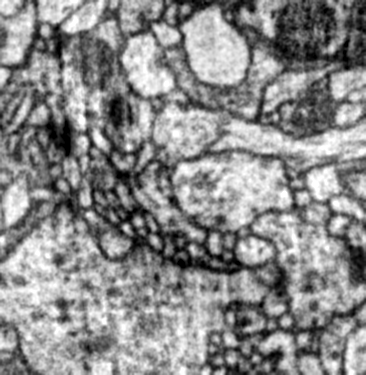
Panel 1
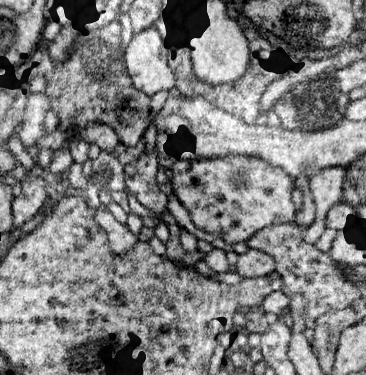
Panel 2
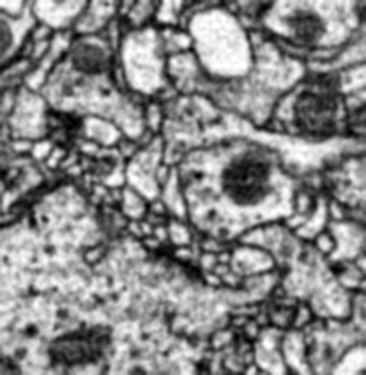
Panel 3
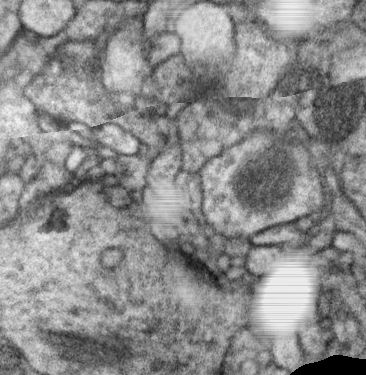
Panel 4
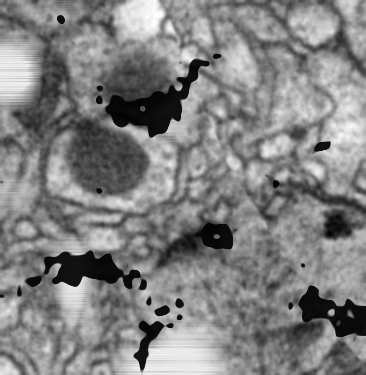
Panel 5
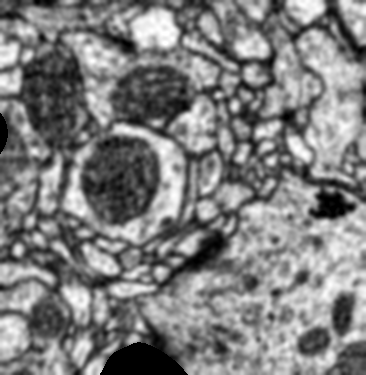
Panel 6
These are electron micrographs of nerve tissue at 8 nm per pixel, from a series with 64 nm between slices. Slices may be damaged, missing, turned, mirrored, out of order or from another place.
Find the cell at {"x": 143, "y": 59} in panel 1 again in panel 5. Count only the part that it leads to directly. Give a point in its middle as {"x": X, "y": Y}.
{"x": 233, "y": 61}

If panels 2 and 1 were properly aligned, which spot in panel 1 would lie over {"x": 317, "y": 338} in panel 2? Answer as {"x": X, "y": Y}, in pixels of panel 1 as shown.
{"x": 322, "y": 343}

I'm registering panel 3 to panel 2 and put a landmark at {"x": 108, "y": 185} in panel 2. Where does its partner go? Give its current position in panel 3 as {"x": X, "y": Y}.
{"x": 105, "y": 179}

